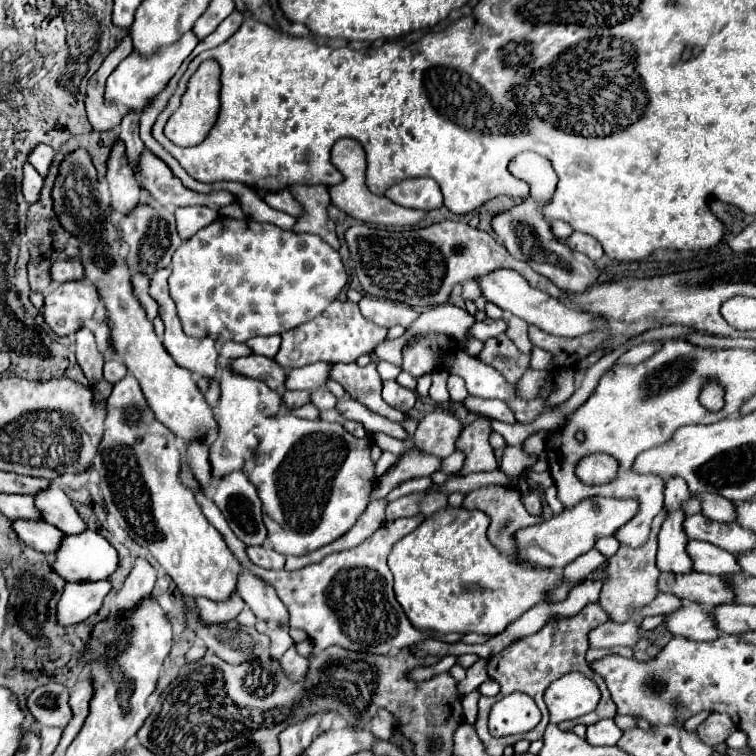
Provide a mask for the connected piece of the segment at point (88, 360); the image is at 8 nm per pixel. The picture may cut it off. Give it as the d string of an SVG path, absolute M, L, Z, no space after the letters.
M89 328L77 330L77 362L91 384L103 380L103 354L97 350L95 336Z

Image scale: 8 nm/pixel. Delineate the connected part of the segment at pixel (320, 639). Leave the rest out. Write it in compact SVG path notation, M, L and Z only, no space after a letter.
M179 440L179 450L181 450L181 480L197 494L195 498L203 506L205 518L223 534L223 540L231 548L231 552L239 558L243 566L247 566L251 572L255 572L259 578L275 586L277 596L281 602L287 606L289 612L289 626L291 628L301 628L309 634L311 642L319 648L325 650L327 646L341 646L347 650L357 650L357 652L369 652L369 654L389 654L391 650L399 650L405 646L411 646L419 640L427 640L429 632L417 630L409 618L405 616L403 608L395 600L393 594L393 576L387 566L387 556L391 546L413 532L425 518L423 516L411 516L411 518L397 518L393 522L385 522L373 536L369 536L363 544L329 554L317 564L309 564L301 570L287 572L287 570L263 570L255 564L245 554L245 544L235 538L235 534L229 530L227 520L223 518L221 510L211 502L209 496L199 492L199 484L193 480L187 468L187 452L185 452L185 442Z

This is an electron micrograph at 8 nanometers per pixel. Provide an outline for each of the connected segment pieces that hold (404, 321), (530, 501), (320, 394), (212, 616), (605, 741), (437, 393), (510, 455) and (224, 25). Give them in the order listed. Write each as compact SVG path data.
M363 296L359 302L359 308L367 320L379 326L385 326L385 328L391 328L397 324L409 328L413 320L419 316L413 308L406 304L391 302L383 298L371 298L371 296Z
M531 492L527 496L521 496L525 508L529 510L529 513L535 516L541 514L541 500L539 500L539 494L537 492Z
M319 388L319 390L311 392L311 404L317 406L317 410L335 408L335 402L337 402L337 398L327 388Z
M237 592L227 602L213 602L209 598L197 598L197 610L199 610L203 622L207 622L207 624L229 622L229 620L237 618L237 614L243 610L243 606L245 606L245 602L239 598Z
M611 718L587 726L587 742L591 746L615 746L621 734L623 732L617 728L617 724Z
M439 370L439 372L433 372L433 374L431 374L433 384L431 384L431 388L429 388L429 396L431 396L435 402L439 402L439 404L443 404L443 402L449 400L447 376L449 376L449 374L447 374L445 370Z
M507 446L503 452L503 460L501 460L501 470L507 476L517 476L517 472L529 468L531 464L535 464L537 456L535 454L527 454L521 446Z
M237 12L229 14L229 16L219 24L219 28L217 28L215 32L211 32L207 38L203 38L203 40L195 46L195 50L191 52L191 58L187 58L187 60L191 62L191 60L193 60L193 56L197 56L199 52L203 52L203 50L209 50L209 48L215 48L215 46L223 44L227 38L231 38L231 36L239 30L241 22L243 22L243 14L237 14Z

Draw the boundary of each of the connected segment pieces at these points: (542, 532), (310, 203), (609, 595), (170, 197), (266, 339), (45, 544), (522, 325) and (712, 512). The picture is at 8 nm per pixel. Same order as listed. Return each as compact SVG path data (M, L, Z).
M587 498L579 502L571 510L563 510L559 516L551 520L543 520L539 524L521 528L515 536L517 552L511 558L513 562L527 562L529 566L541 568L565 568L577 556L589 552L595 542L603 536L613 536L617 528L621 528L627 520L631 520L637 512L635 500L617 500L617 498Z
M289 186L295 200L301 204L301 214L293 226L293 232L307 232L321 236L331 248L339 248L335 234L335 224L327 216L327 206L331 204L327 186Z
M663 508L657 516L655 522L651 522L651 534L647 538L647 542L639 548L631 548L621 544L619 550L607 560L607 574L609 578L603 584L601 590L601 598L599 604L603 606L603 610L611 616L611 620L615 622L625 622L633 618L633 608L639 606L647 606L655 596L657 596L657 580L659 580L659 570L655 564L655 552L657 552L657 534L661 530L661 524L667 518L667 510Z
M147 148L143 150L143 158L139 158L139 178L141 178L141 188L147 194L151 194L155 202L167 208L171 206L221 208L235 202L235 198L229 192L213 192L213 194L191 192L179 182L179 178L173 176L167 164L155 158L155 154L151 154Z
M255 336L247 342L255 354L261 354L261 356L267 356L267 358L273 358L279 350L279 344L281 344L281 336Z
M13 520L13 530L27 546L43 554L55 554L61 538L65 538L59 528L47 524L45 520Z
M517 316L509 318L507 322L509 322L507 336L509 336L509 338L515 342L515 346L517 346L521 352L529 354L533 346L531 346L529 336L527 336L527 322L525 322L525 320L521 320L521 318L517 318Z
M697 494L697 496L703 504L703 514L709 520L715 520L715 522L735 522L737 520L735 504L731 500L725 500L719 494Z

